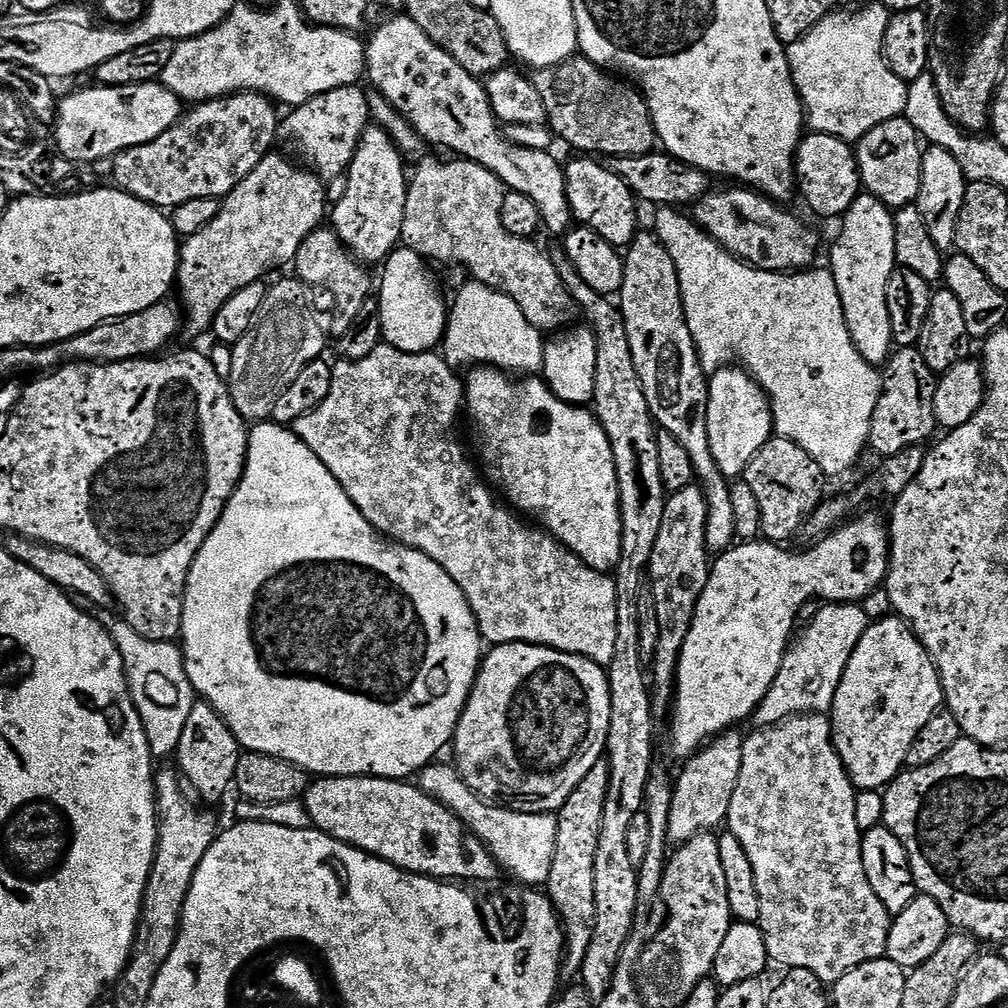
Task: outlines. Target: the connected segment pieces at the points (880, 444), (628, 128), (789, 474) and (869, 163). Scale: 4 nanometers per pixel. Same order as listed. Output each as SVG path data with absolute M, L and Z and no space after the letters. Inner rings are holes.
M919 347L896 348L888 357L887 364L882 368L880 397L878 406L874 406L874 418L870 422L870 434L868 435L868 448L876 451L877 457L883 458L899 454L901 450L906 450L915 444L923 445L924 440L931 441L937 435L935 432L938 432L938 425L934 414L937 379L937 373L932 372L930 366L926 366L926 358L922 358Z
M580 54L573 55L571 60L564 60L561 64L555 64L549 68L538 68L531 73L532 85L542 98L542 106L546 106L547 127L551 128L553 137L557 141L565 140L570 147L577 148L577 153L595 154L600 158L645 156L648 152L657 151L656 127L648 109L648 103L644 100L644 93L639 87L631 83L630 85L623 84L615 78L620 79L611 71L601 68L593 60L584 59Z
M773 435L772 439L766 442L766 446L762 446L762 450L758 450L758 454L754 454L742 479L750 486L750 490L754 490L754 494L758 498L758 506L762 510L760 535L768 542L788 542L784 540L790 539L791 536L795 537L810 518L810 514L814 514L817 506L826 499L826 492L824 492L826 477L822 466L818 466L818 462L814 462L814 458L810 458L810 454L806 454L806 450L802 450L802 446L786 439L785 436Z
M897 118L874 126L874 130L870 130L855 145L854 151L860 171L860 183L867 195L878 198L893 210L905 208L907 204L915 204L918 190L922 186L922 137L916 133L914 126L910 126L908 120Z

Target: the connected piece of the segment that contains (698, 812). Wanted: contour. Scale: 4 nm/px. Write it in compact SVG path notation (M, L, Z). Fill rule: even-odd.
M729 730L713 736L699 752L687 757L685 764L688 765L681 770L680 777L675 777L668 827L668 838L673 845L679 846L690 838L711 833L727 821L730 798L734 798L734 786L738 786L738 773L742 771L744 736L738 733Z

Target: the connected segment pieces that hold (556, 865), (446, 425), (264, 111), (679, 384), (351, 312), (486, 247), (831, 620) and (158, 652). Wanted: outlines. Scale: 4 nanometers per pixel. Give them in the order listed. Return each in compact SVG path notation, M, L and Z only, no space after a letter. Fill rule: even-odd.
M601 758L586 773L586 778L574 786L574 794L566 798L556 822L554 862L550 862L550 878L546 895L556 908L564 929L564 954L560 966L561 977L568 982L580 975L590 938L594 938L594 922L598 909L594 906L594 858L598 851L598 834L602 831L602 810L606 807L606 790L610 788L610 766Z
M383 342L376 347L374 354L369 354L367 358L361 360L340 358L337 361L332 364L332 385L326 402L322 402L322 406L318 406L310 414L298 418L294 431L303 444L310 446L310 450L314 450L314 454L318 454L322 466L326 466L326 470L330 470L330 474L334 474L334 478L338 478L342 490L346 490L350 502L354 502L354 506L358 506L358 510L364 515L366 522L370 522L370 526L376 529L381 536L394 540L397 544L404 544L407 548L416 548L422 554L434 558L434 562L438 562L438 566L442 566L442 570L446 570L446 574L450 574L450 578L454 578L454 582L462 590L462 594L467 598L470 610L478 622L481 637L489 645L543 644L546 648L556 648L560 652L585 656L587 660L593 660L594 663L601 666L608 665L610 658L614 658L614 642L618 642L615 579L611 575L596 572L590 566L586 566L586 562L582 562L565 544L559 544L543 528L525 522L511 507L501 503L494 495L493 489L482 479L477 465L475 463L472 465L468 461L463 446L456 441L456 419L462 416L462 409L465 407L465 381L461 377L460 380L456 377L457 369L449 364L443 355L437 354L435 351L403 352L397 348L391 348Z
M235 92L233 96L221 96L219 100L206 100L191 109L192 113L181 115L175 126L166 130L154 142L134 146L125 152L119 152L111 161L115 187L129 192L134 198L154 205L161 210L171 210L182 206L182 202L191 202L193 198L214 198L220 200L229 196L273 151L276 134L281 131L281 117L276 117L277 105L262 92Z
M637 231L623 253L624 277L618 293L618 307L626 322L626 338L630 338L630 354L634 354L634 370L642 382L642 394L650 402L652 419L663 431L674 434L694 462L696 480L706 494L706 542L719 554L737 543L734 530L734 505L730 502L730 480L718 470L714 454L710 454L708 433L708 382L704 368L686 322L682 286L670 250L656 237L655 231Z
M328 226L321 227L313 232L310 238L306 238L306 242L302 242L294 261L295 268L295 275L309 288L325 288L332 295L332 300L336 303L336 314L328 326L333 337L344 336L353 325L354 318L358 318L358 314L364 309L365 302L373 295L374 276L372 280L371 274L368 273L371 271L352 256L343 242L336 237L335 231Z
M448 158L452 160L424 160L411 173L406 194L406 218L402 218L403 247L417 252L429 262L441 260L444 266L459 266L477 284L485 284L518 302L518 310L534 327L544 334L555 334L567 329L577 319L578 309L570 290L562 282L554 266L551 255L532 240L514 238L514 234L502 226L502 198L504 183L490 170L472 160Z
M828 602L817 607L815 616L807 621L808 629L801 636L799 633L785 652L778 678L756 707L755 723L767 726L810 712L831 713L838 682L842 682L842 674L869 623L863 607L856 602Z
M119 619L110 624L110 631L122 654L128 689L144 723L153 757L160 758L167 752L169 755L170 749L180 741L182 726L186 726L186 718L190 718L190 710L198 703L198 697L186 674L184 653L179 643L151 640L138 634L138 630L134 630L127 619Z

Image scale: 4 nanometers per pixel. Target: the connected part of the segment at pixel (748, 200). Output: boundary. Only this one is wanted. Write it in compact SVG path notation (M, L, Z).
M747 186L728 187L732 188L726 189L725 192L709 191L707 196L703 196L701 200L691 205L692 219L707 236L714 237L732 256L737 256L739 260L752 265L753 268L761 268L767 272L787 273L789 270L808 270L817 263L816 247L820 244L819 238L794 213L784 209L787 207Z

